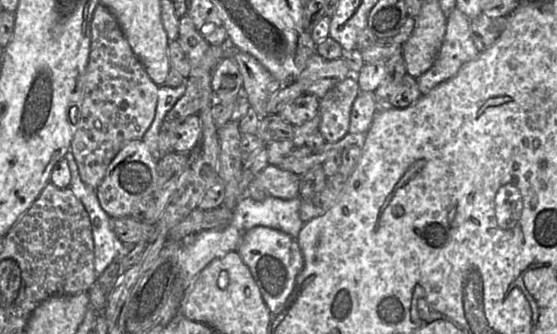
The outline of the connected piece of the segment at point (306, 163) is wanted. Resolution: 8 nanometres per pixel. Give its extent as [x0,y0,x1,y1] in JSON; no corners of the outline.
[278,133,365,176]

